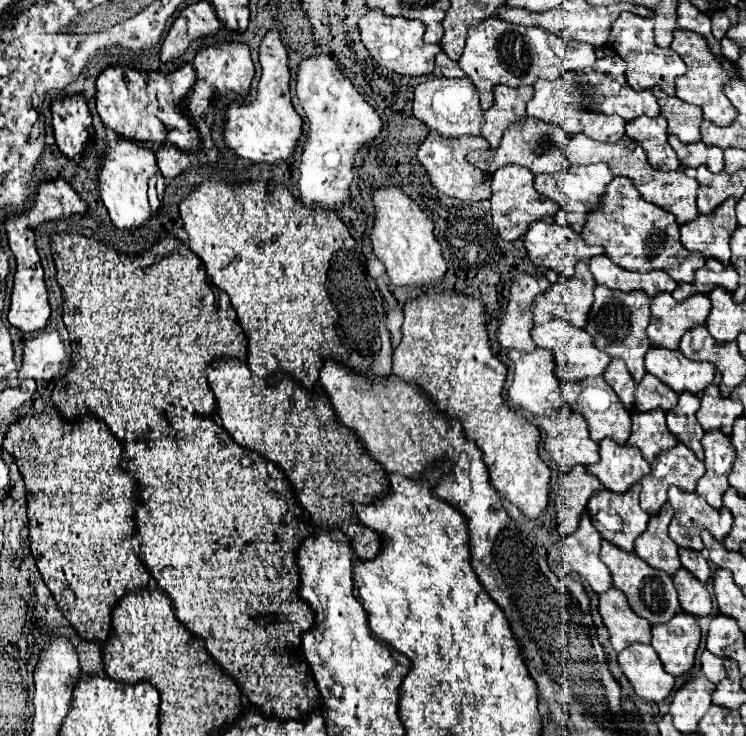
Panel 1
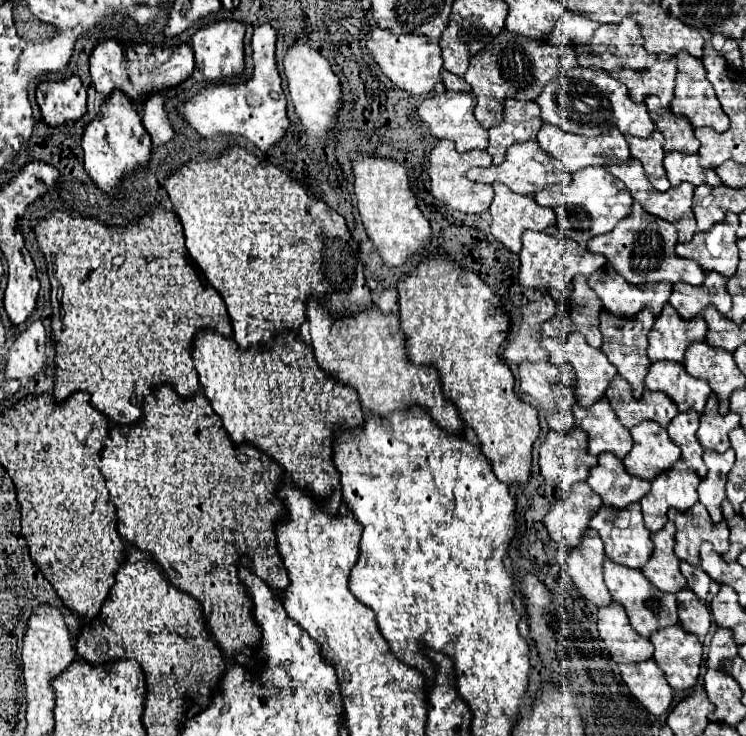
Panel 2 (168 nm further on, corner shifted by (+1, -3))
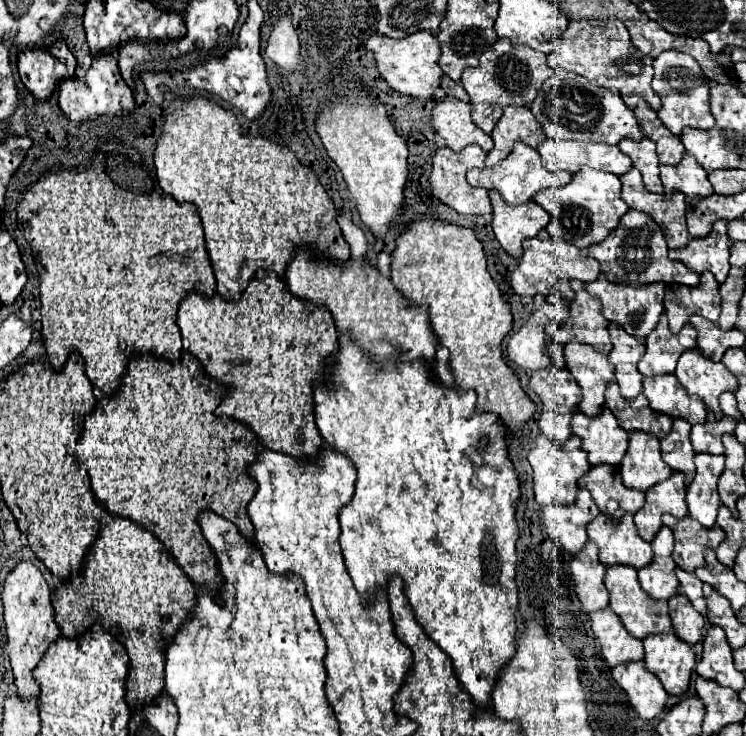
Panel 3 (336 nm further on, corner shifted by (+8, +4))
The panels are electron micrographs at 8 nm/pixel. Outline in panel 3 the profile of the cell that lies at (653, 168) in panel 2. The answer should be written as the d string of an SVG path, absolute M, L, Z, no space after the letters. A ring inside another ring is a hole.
M624 138L618 148L630 156L632 160L632 166L640 170L642 178L644 178L644 184L650 192L656 192L656 194L662 194L664 188L662 188L662 182L660 182L660 176L658 176L658 154L656 154L656 144L648 138L644 138L642 142L632 142L628 138Z

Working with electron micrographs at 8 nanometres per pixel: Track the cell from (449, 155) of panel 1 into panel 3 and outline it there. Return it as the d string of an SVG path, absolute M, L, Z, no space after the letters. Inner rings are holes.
M468 146L460 152L454 152L450 148L440 148L434 156L434 168L432 168L432 176L430 176L432 194L446 206L454 208L458 214L476 214L476 216L490 214L492 206L490 206L490 198L488 198L488 190L472 188L466 182L466 172L470 168L484 168L484 158L486 158L486 152L480 146Z

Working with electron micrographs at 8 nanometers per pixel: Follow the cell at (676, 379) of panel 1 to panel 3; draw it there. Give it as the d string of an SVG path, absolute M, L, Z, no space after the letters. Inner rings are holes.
M674 374L660 378L644 378L642 394L654 412L668 414L670 418L684 418L690 424L700 424L706 420L706 406L700 398L688 396Z

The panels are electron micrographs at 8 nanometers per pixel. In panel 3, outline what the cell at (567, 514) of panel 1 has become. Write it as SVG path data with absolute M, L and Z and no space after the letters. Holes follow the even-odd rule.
M578 490L576 502L570 506L548 506L544 508L544 526L554 542L560 542L568 554L578 554L588 536L586 526L600 514L596 502L588 490Z

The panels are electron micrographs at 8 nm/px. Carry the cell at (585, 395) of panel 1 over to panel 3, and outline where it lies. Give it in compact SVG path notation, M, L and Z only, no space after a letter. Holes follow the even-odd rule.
M604 408L600 416L576 412L572 432L582 440L582 450L588 454L590 466L620 466L628 450L630 434L618 426L616 416L608 408Z

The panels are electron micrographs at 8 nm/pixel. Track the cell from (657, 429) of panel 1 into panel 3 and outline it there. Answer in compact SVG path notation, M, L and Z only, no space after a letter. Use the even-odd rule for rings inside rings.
M644 432L630 434L628 454L620 466L624 486L646 492L648 488L668 480L672 476L670 466L662 460L660 440Z

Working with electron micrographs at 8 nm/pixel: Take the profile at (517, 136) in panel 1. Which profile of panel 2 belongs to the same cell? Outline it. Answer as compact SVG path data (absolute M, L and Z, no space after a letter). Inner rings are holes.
M525 141L525 143L515 143L507 149L507 157L501 165L491 165L491 167L475 167L467 171L467 177L471 181L481 181L481 183L503 183L509 189L513 189L515 193L523 193L523 195L535 195L537 191L541 191L545 185L551 183L569 183L571 175L567 173L567 169L563 169L563 165L559 165L559 161L555 161L553 157L547 157L547 153L543 153L543 149L539 149L537 141Z

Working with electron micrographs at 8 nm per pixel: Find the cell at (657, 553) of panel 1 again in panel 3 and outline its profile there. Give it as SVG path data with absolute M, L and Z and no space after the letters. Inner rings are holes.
M662 526L662 530L652 540L654 560L646 568L638 572L638 582L642 590L654 598L654 600L668 600L676 594L680 594L678 578L674 574L674 560L672 560L672 546L674 536L668 526Z

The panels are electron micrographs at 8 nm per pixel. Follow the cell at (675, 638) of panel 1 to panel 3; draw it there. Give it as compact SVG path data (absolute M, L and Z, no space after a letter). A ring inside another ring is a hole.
M664 632L644 638L644 652L644 668L658 676L668 694L682 696L690 686L696 664L692 646L684 644L676 634Z

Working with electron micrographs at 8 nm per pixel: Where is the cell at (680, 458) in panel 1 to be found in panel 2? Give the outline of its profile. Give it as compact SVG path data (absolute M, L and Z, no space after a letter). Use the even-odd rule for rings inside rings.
M675 463L667 473L651 481L651 491L641 501L643 519L649 531L659 531L667 523L669 507L687 511L697 503L697 485L701 477L693 469L679 469Z

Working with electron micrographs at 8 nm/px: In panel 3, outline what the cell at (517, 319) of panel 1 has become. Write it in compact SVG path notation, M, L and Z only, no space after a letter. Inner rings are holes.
M540 308L534 310L530 320L508 340L508 358L526 372L544 368L548 362L552 362L546 350L548 336L544 326L538 322L544 322L544 310Z

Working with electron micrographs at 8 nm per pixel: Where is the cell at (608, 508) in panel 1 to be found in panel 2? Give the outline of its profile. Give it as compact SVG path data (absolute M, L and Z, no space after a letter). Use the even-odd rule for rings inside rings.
M639 503L629 505L627 509L607 509L603 505L599 509L599 513L593 513L593 517L589 521L589 527L595 529L601 535L601 539L605 543L605 555L613 563L641 569L647 563L647 559L651 557L653 543L649 539L649 529L643 523L643 515L641 515L641 505Z

